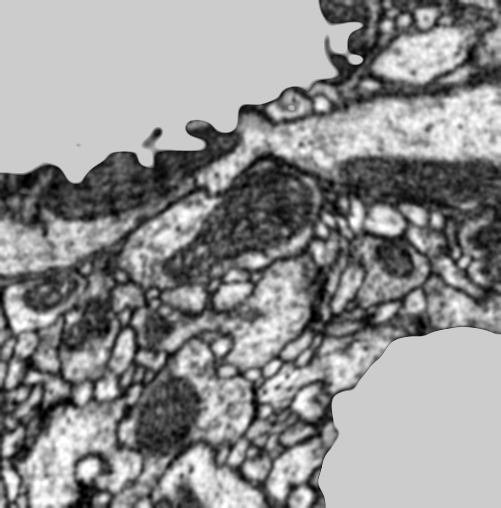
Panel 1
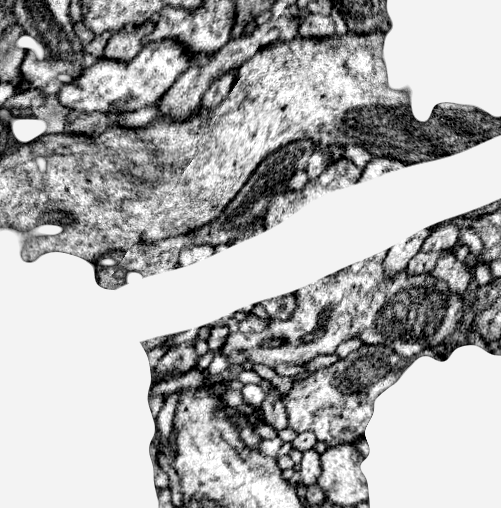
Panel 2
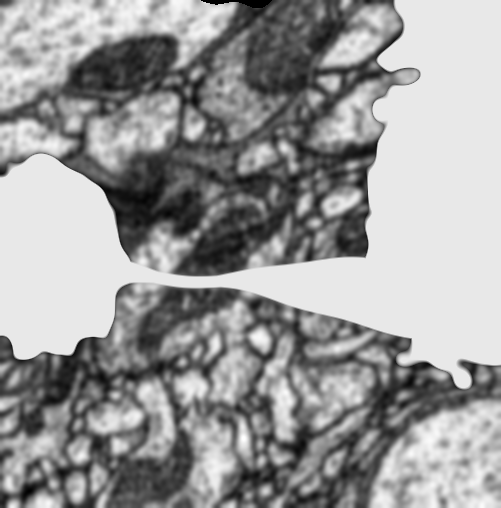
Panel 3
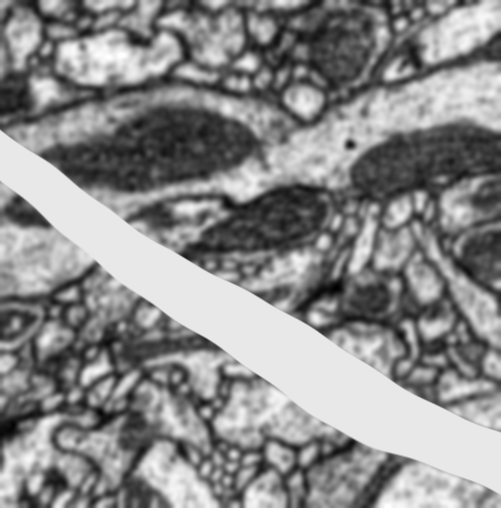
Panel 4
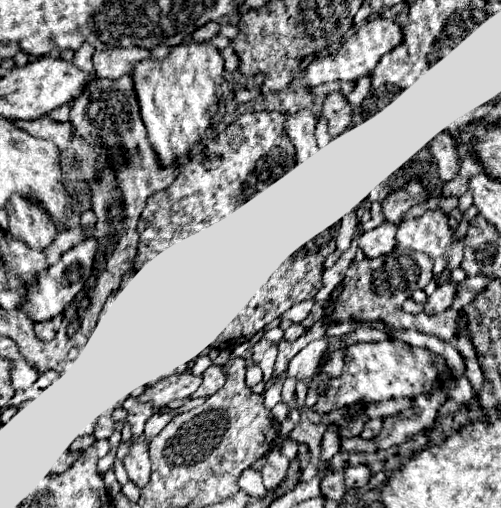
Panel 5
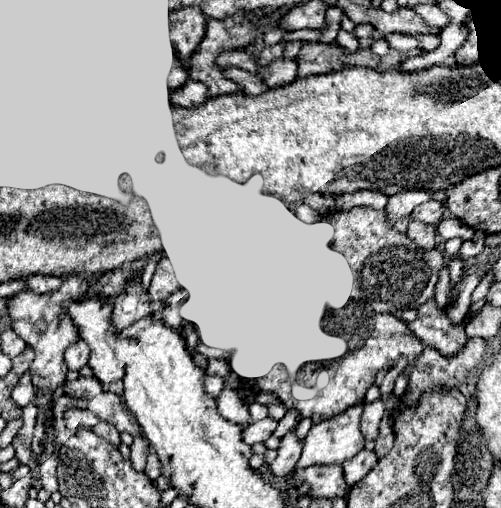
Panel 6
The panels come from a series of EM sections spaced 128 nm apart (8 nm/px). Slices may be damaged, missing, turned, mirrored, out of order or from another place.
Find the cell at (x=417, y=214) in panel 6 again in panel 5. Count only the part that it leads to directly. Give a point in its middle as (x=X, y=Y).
(x=380, y=242)

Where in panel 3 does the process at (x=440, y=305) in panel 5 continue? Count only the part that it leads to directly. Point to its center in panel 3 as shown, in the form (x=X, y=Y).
(x=338, y=349)

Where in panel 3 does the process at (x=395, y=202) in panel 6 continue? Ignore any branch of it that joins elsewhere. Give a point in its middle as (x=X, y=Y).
(x=275, y=387)

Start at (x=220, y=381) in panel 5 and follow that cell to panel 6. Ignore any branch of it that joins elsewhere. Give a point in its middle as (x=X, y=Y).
(x=85, y=388)

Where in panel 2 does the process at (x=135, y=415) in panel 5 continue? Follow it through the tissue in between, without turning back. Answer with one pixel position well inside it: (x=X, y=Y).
(x=183, y=358)

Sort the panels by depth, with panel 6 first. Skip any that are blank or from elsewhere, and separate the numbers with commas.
6, 2, 4, 1, 3, 5

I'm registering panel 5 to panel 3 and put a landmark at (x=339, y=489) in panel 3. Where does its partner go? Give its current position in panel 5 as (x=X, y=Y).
(x=379, y=470)

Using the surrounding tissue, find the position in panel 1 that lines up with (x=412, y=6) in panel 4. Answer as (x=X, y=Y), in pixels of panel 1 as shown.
(x=408, y=16)

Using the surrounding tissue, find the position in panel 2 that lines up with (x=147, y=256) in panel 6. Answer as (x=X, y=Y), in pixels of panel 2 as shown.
(x=175, y=237)

